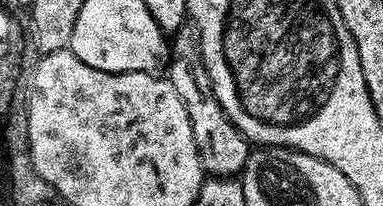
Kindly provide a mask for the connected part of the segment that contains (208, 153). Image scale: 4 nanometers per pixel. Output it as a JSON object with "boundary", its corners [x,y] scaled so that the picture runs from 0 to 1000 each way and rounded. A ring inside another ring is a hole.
{"boundary":[[[507,150],[454,160],[441,214],[441,306],[433,330],[436,383],[444,388],[452,437],[462,437],[473,500],[493,549],[493,612],[504,612],[504,680],[514,689],[533,840],[551,864],[621,859],[661,718],[624,646],[619,612],[608,612],[587,534],[577,534],[577,495],[567,495],[567,456],[556,456],[556,398],[546,398],[546,340],[535,340],[535,301]]]}

